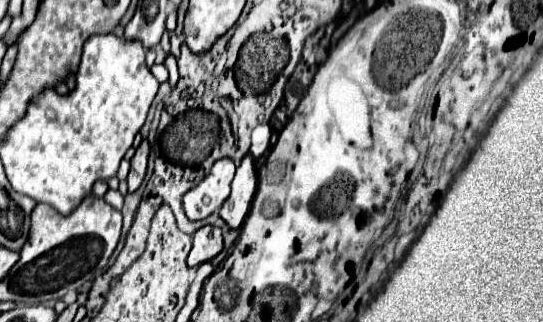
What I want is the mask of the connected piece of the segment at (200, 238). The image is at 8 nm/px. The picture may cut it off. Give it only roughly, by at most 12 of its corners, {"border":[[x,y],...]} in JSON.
{"border":[[203,226],[193,234],[189,268],[223,250],[221,228]]}

